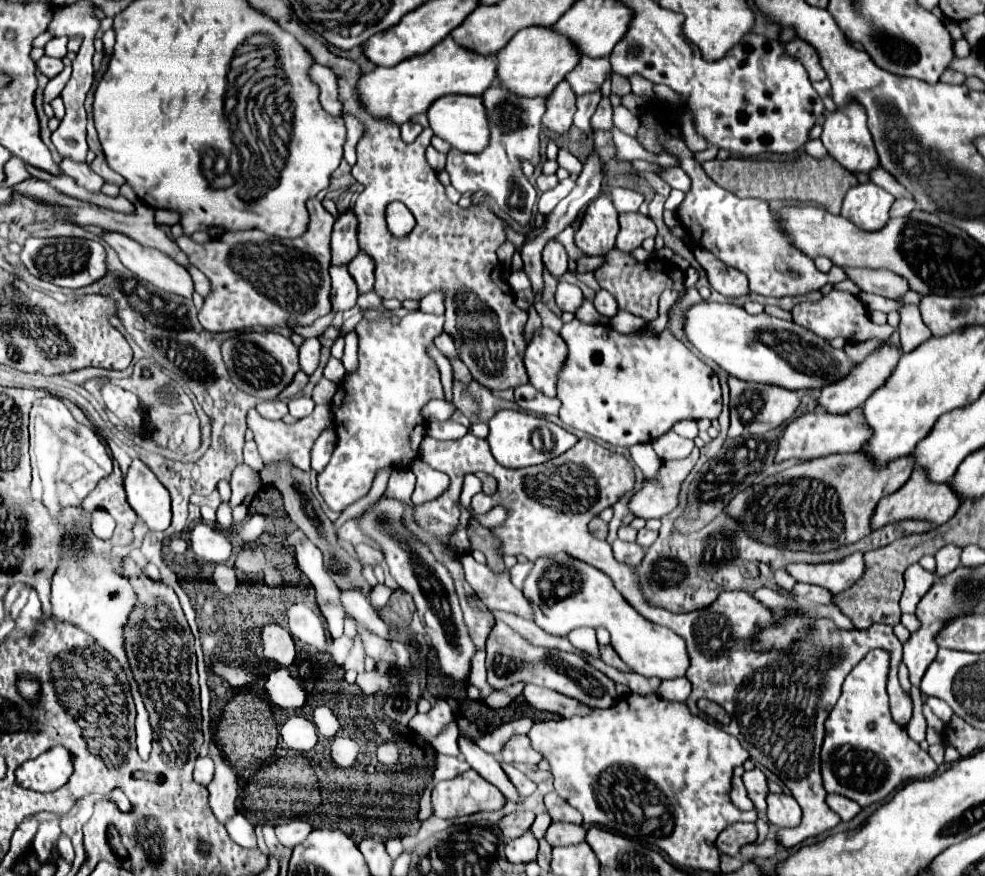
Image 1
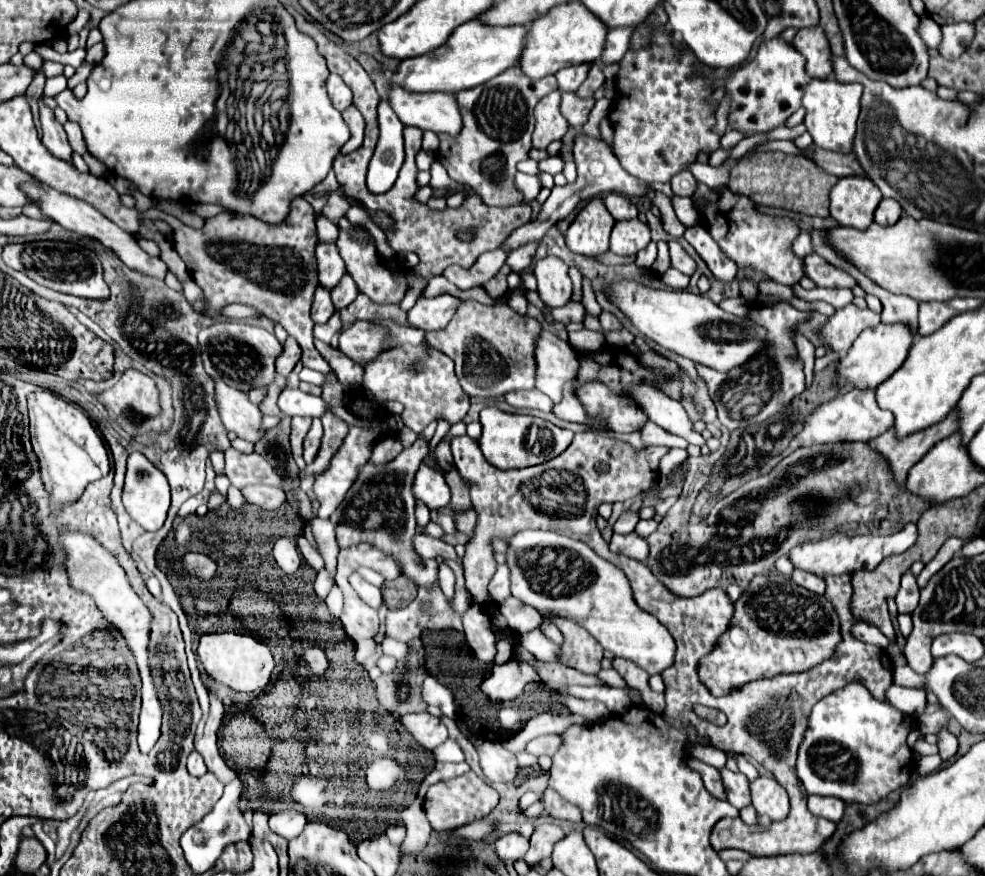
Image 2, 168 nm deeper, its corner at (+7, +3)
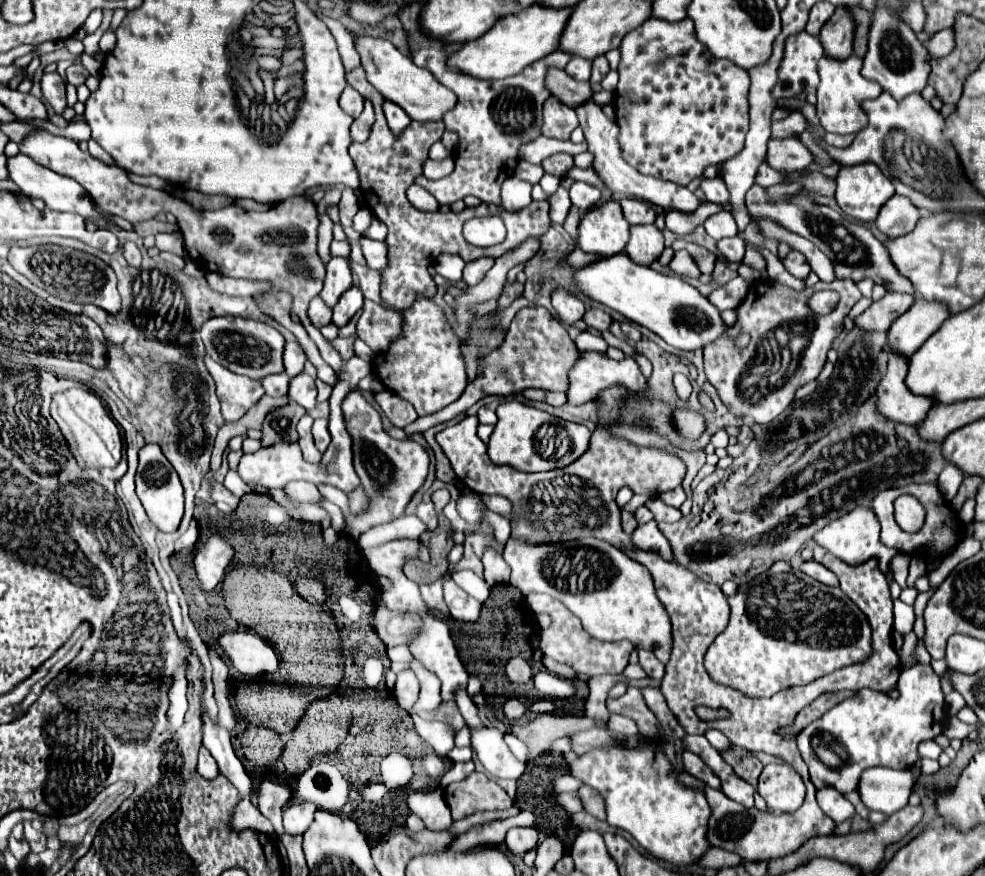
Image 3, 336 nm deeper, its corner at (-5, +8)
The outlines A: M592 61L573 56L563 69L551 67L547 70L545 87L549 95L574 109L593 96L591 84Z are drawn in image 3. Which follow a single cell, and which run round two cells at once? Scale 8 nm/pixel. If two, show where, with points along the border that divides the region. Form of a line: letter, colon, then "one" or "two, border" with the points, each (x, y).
A: two, border (563, 68), (572, 78), (588, 81)

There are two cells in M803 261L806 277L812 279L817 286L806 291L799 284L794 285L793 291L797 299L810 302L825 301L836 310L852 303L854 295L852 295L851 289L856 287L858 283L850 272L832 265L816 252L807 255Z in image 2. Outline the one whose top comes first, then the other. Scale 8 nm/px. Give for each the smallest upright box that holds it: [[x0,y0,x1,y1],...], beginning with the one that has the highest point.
[[803,252,858,289],[793,284,854,309]]

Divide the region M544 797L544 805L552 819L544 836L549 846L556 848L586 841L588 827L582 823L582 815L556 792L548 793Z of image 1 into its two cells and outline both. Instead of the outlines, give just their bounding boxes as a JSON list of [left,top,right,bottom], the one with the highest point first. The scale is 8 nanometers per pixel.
[[544,792,582,825],[544,821,588,848]]

